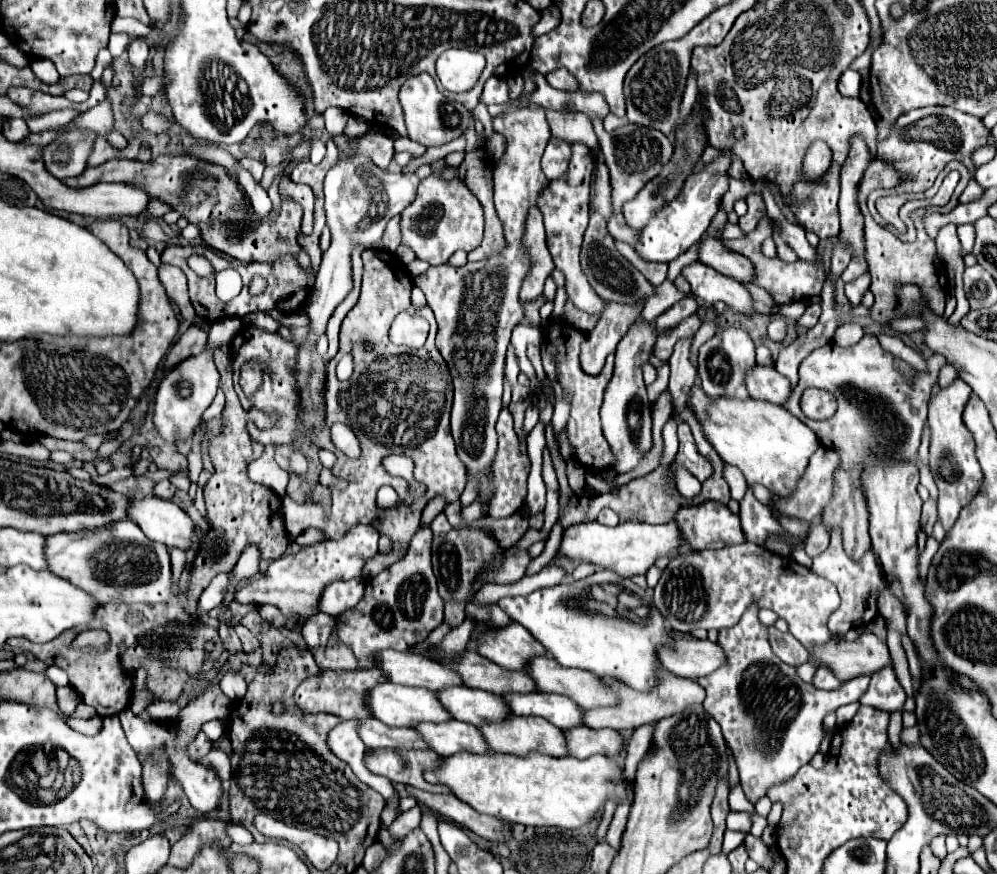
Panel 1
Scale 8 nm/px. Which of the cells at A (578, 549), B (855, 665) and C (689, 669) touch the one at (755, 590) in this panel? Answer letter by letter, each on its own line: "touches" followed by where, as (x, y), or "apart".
A: touches (682, 555)
B: touches (821, 644)
C: touches (682, 632)

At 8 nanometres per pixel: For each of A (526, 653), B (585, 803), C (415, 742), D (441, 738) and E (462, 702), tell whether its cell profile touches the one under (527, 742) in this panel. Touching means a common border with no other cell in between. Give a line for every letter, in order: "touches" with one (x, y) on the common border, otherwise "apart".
A: apart
B: touches (530, 753)
C: apart
D: touches (485, 740)
E: touches (496, 721)

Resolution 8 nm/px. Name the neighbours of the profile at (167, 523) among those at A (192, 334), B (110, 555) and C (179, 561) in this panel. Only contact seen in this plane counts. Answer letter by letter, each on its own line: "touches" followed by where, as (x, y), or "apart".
A: apart
B: touches (145, 534)
C: touches (176, 547)

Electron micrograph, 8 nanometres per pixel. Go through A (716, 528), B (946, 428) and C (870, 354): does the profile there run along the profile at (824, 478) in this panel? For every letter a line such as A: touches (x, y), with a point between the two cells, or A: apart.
A: apart
B: apart
C: touches (833, 476)

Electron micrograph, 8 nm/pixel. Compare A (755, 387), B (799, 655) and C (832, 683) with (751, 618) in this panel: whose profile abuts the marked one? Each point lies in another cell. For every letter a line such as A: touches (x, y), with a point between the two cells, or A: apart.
A: apart
B: touches (775, 653)
C: touches (824, 689)

